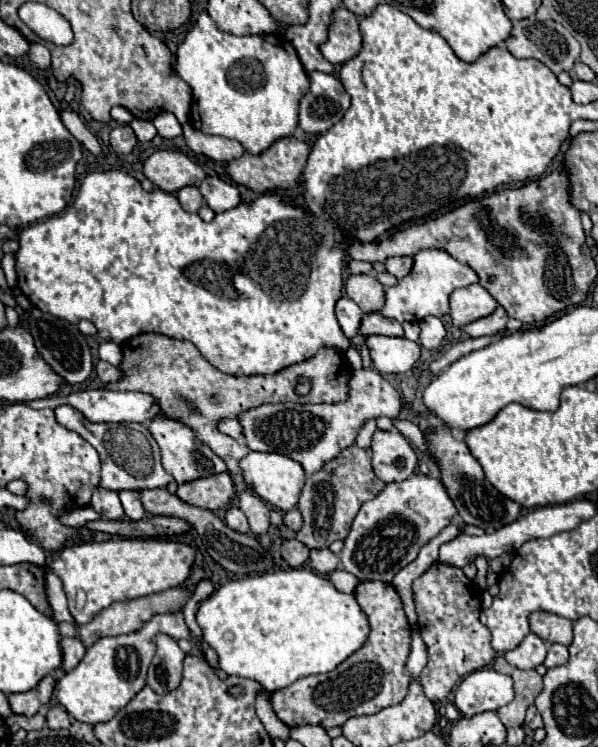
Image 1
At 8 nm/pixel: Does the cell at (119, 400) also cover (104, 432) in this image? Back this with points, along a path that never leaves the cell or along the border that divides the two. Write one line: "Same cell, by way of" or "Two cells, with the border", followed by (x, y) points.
Two cells, with the border (54, 408), (63, 404), (73, 405), (73, 408), (78, 409), (93, 424), (136, 422), (148, 425)

